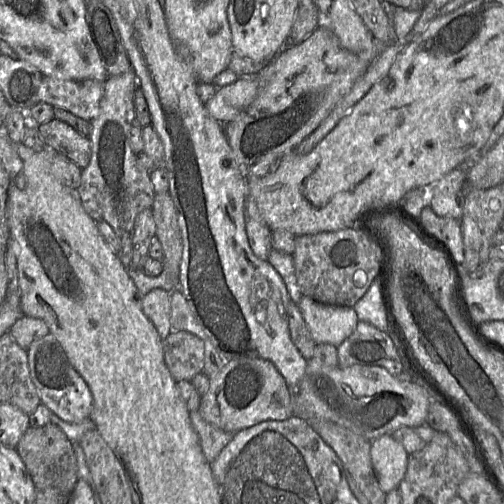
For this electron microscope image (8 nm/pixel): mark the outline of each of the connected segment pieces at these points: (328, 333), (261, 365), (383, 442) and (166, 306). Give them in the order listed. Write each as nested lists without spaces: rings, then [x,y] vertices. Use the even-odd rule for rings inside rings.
[[[302,296],[298,308],[316,344],[339,346],[359,322],[352,307],[328,305]]]
[[[230,360],[209,378],[209,384],[209,390],[201,398],[199,412],[207,423],[219,429],[235,433],[262,421],[282,421],[294,416],[293,389],[269,360]]]
[[[384,434],[371,442],[372,467],[384,493],[398,488],[406,471],[408,455],[391,434]]]
[[[156,288],[142,296],[142,310],[153,323],[162,340],[166,339],[171,333],[170,294],[171,292]]]

